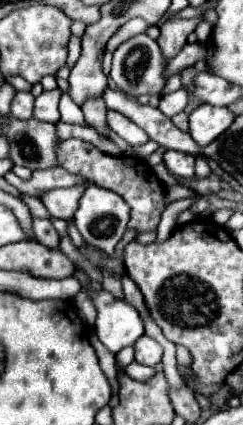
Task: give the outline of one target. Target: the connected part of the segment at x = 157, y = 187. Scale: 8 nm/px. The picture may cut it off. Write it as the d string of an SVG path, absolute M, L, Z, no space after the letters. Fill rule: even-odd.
M76 138L58 142L56 160L58 160L58 166L68 170L70 174L76 174L76 176L84 178L86 182L94 182L96 186L102 186L102 188L108 188L108 190L120 194L126 200L126 204L130 206L130 216L132 216L128 222L130 230L136 230L138 234L142 234L142 232L150 232L150 230L158 228L160 214L168 206L166 188L158 180L158 176L152 172L148 162L144 162L140 158L132 158L132 156L110 156L110 154L100 152L96 146L92 146L84 140L76 140Z

